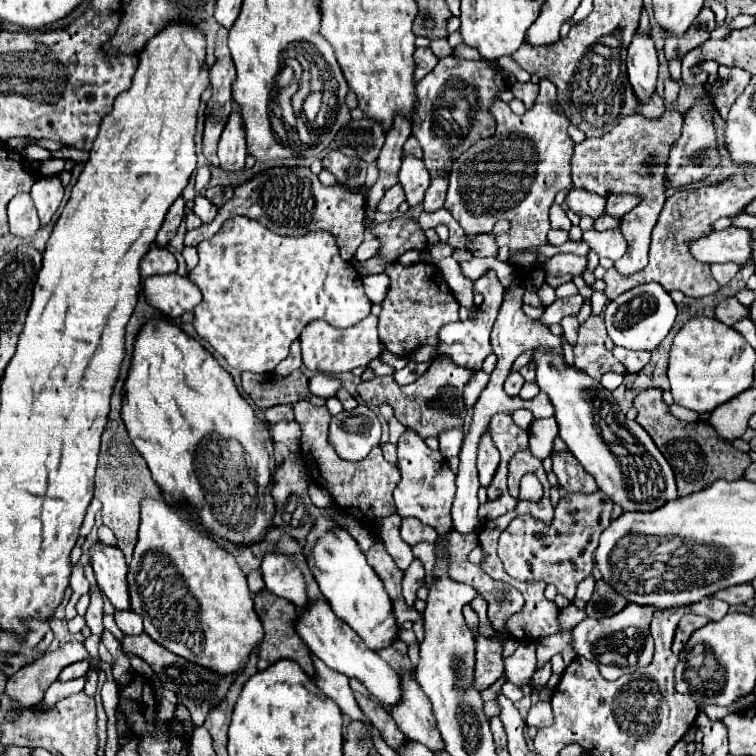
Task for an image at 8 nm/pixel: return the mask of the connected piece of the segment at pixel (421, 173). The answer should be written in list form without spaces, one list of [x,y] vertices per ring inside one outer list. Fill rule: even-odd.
[[[406,154],[402,158],[402,166],[398,172],[398,180],[406,192],[406,202],[410,206],[416,206],[422,202],[422,196],[430,184],[430,174],[422,160],[418,160],[412,154]]]

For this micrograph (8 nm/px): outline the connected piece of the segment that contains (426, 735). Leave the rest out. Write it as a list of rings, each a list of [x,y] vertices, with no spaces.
[[[402,674],[402,704],[392,710],[392,718],[406,738],[424,744],[432,752],[442,752],[446,748],[436,730],[430,700],[426,700],[412,674]]]

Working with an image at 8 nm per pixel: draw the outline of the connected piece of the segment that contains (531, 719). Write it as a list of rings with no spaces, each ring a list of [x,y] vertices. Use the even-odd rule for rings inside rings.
[[[550,702],[532,704],[530,710],[528,710],[528,716],[526,716],[526,724],[528,724],[528,726],[536,726],[536,728],[550,726],[552,720],[554,720],[554,716],[552,716],[552,712],[550,712]]]

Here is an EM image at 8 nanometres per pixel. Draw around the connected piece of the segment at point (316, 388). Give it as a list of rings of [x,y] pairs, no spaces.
[[[314,374],[310,378],[310,390],[314,392],[314,396],[320,398],[332,398],[336,396],[336,392],[342,388],[340,378],[334,376],[326,376],[326,374]]]

